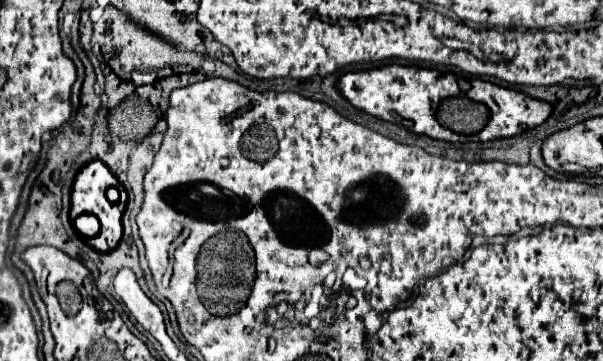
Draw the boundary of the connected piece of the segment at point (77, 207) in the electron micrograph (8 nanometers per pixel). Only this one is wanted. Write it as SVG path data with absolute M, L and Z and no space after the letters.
M100 160L88 162L74 178L72 184L72 206L70 212L74 212L74 218L80 214L94 214L98 220L120 220L122 212L126 208L126 190L120 194L120 202L112 204L106 200L106 184L110 188L124 188L118 178L108 170L108 166Z

